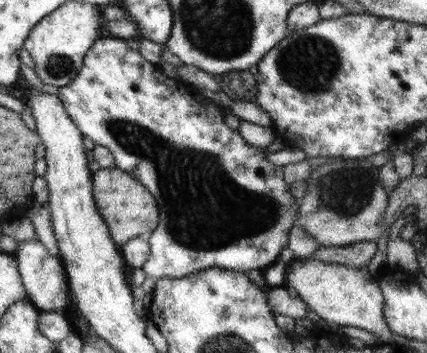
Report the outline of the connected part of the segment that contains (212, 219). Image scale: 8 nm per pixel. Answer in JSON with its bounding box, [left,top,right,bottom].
[57,37,299,280]

